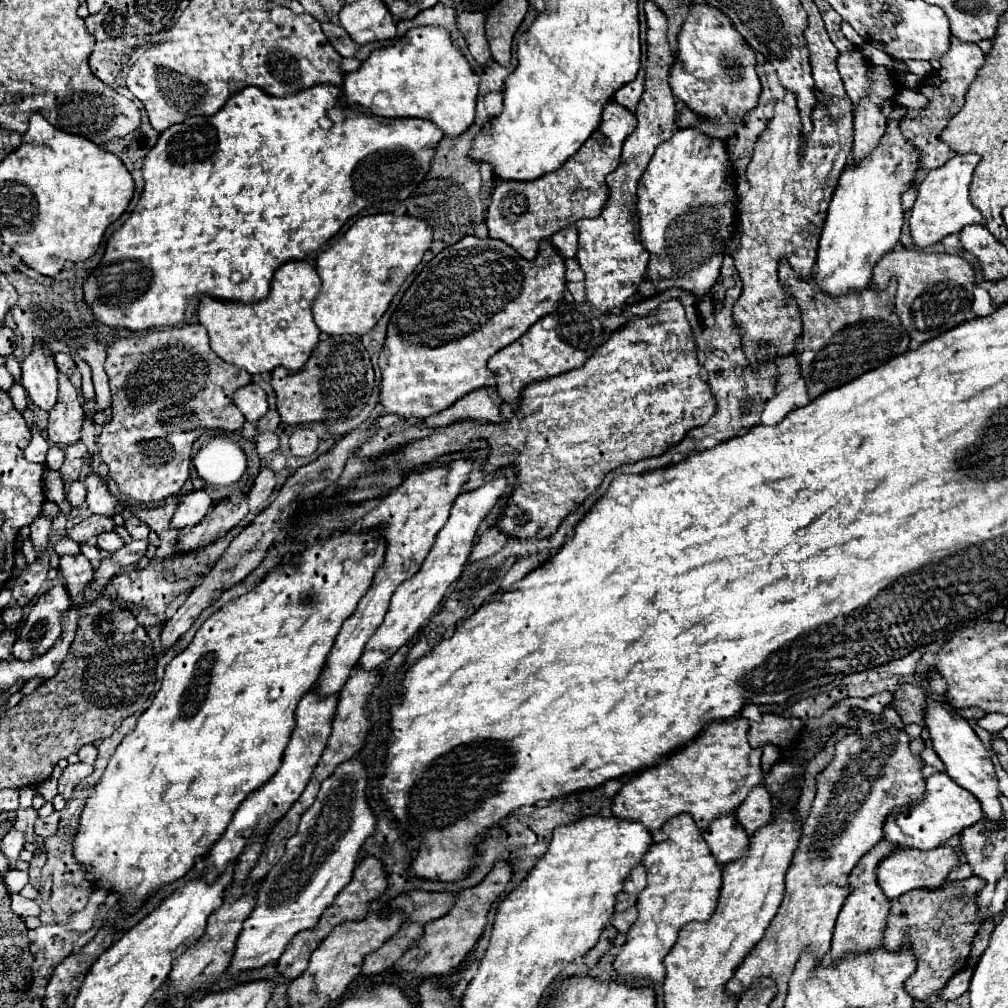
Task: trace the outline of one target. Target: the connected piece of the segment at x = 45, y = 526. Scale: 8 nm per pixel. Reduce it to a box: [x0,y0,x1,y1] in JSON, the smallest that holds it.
[30,513,52,555]

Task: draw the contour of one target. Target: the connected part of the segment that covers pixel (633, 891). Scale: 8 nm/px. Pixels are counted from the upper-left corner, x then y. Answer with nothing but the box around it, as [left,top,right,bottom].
[624,865,646,895]

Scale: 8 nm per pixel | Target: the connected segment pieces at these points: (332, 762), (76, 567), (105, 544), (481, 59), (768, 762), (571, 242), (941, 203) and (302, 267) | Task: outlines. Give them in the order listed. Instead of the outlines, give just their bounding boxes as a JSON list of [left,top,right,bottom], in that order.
[[298,667,380,811],[60,553,94,601],[98,531,124,553],[458,13,492,65],[762,745,780,775],[550,227,578,259],[910,153,986,249],[198,261,320,373]]

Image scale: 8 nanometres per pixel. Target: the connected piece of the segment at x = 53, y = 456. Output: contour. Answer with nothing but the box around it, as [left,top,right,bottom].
[48,447,64,471]

